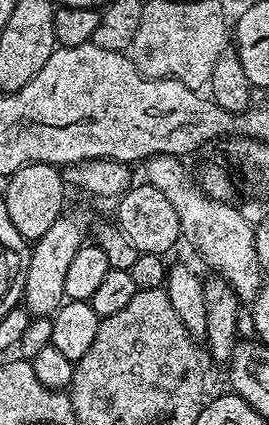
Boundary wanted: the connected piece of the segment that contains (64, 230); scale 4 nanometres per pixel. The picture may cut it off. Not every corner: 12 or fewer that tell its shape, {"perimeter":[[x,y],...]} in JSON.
{"perimeter":[[64,212],[30,247],[22,305],[63,305],[65,276],[85,244],[81,215]]}

